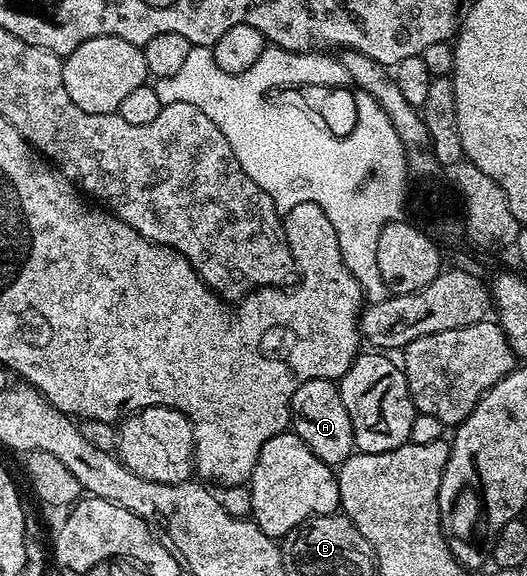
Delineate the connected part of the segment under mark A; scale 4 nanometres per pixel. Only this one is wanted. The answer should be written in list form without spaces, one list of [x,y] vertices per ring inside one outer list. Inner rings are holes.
[[[307,380],[294,390],[290,428],[322,462],[339,466],[354,454],[356,443],[350,414],[346,414],[339,387],[331,380]]]

